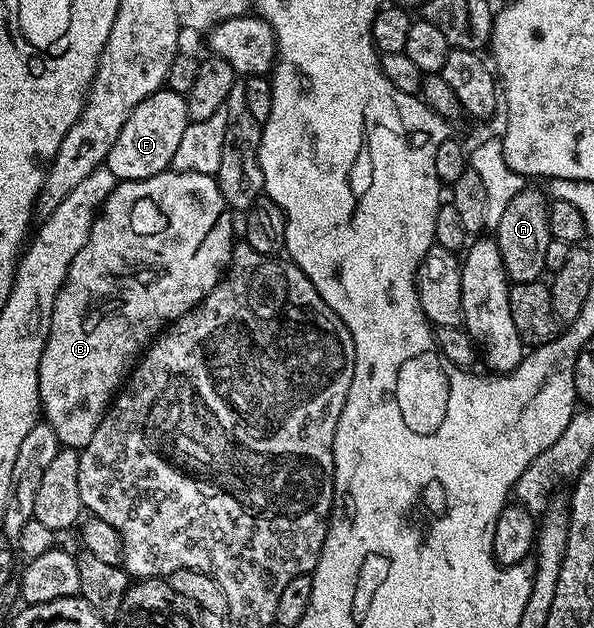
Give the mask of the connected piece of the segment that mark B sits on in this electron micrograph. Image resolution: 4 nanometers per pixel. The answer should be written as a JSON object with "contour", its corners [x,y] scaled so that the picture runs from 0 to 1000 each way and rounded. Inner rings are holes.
{"contour":[[[283,269],[249,285],[209,285],[195,290],[190,307],[184,307],[184,314],[167,333],[167,341],[160,344],[160,355],[153,361],[153,369],[136,396],[136,403],[130,403],[130,409],[123,409],[123,416],[116,422],[106,457],[96,467],[96,479],[89,486],[89,505],[82,518],[76,556],[69,562],[69,581],[66,583],[69,661],[86,678],[89,689],[96,689],[101,707],[108,713],[136,715],[143,709],[150,709],[150,701],[157,697],[163,677],[172,670],[180,650],[187,646],[202,621],[204,611],[219,599],[241,561],[254,551],[269,529],[286,521],[295,510],[305,506],[311,498],[323,495],[375,443],[375,435],[389,416],[389,395],[399,387],[399,361],[397,357],[396,361],[389,357],[389,347],[392,347],[392,338],[382,330],[360,279],[311,275],[310,272]]]}

